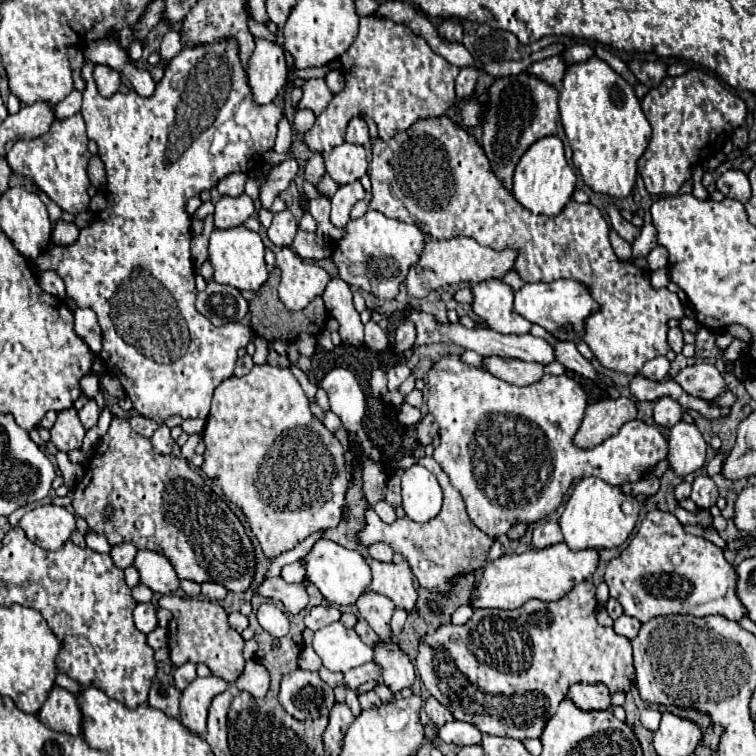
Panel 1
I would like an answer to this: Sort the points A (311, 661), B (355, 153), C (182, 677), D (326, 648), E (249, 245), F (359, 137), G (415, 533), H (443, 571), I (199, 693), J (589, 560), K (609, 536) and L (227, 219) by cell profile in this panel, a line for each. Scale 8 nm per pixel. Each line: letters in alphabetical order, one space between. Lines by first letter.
A
B
C
D
E
F
G H
I
J
K
L

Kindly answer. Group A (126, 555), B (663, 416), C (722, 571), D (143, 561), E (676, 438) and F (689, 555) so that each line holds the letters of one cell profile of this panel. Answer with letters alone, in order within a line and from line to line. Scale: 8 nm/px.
A
B
C F
D
E

